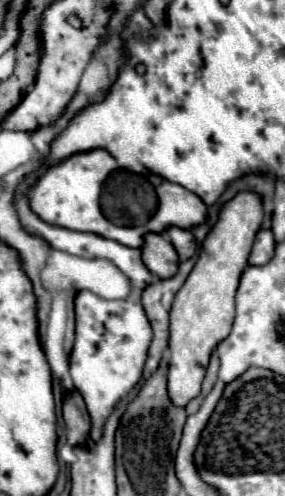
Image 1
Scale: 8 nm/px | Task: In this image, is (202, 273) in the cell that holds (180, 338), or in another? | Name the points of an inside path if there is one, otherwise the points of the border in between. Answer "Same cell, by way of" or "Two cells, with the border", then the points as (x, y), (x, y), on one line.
Same cell, by way of (186, 305)

